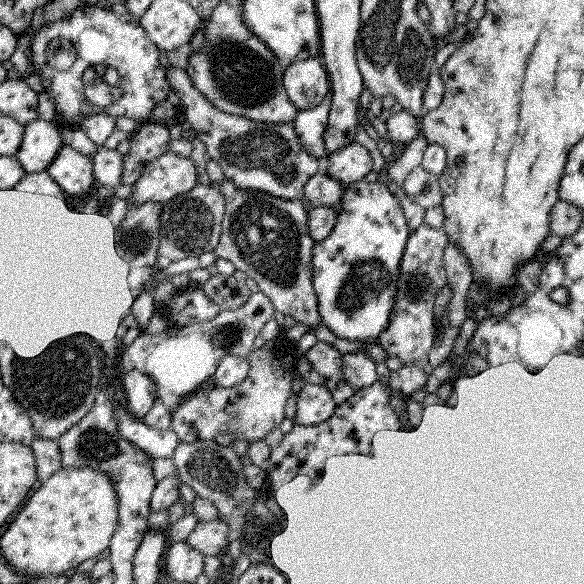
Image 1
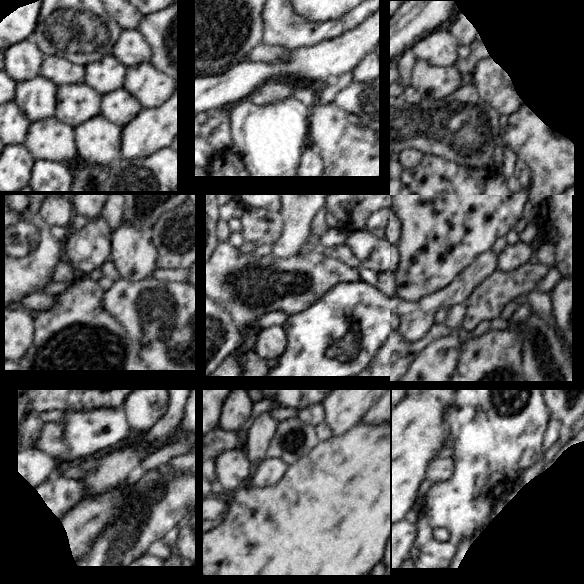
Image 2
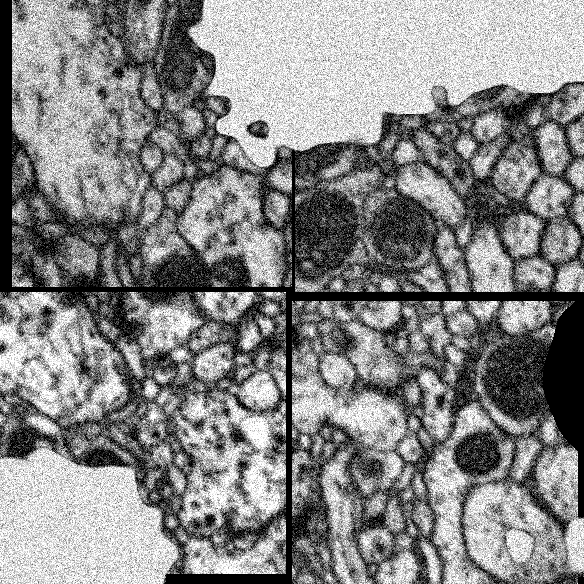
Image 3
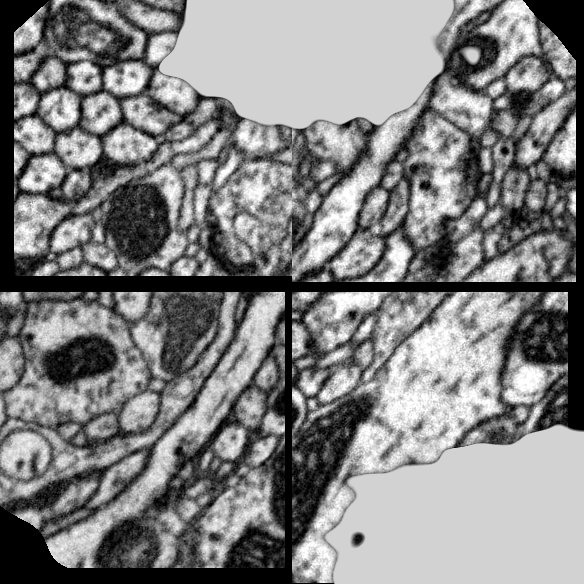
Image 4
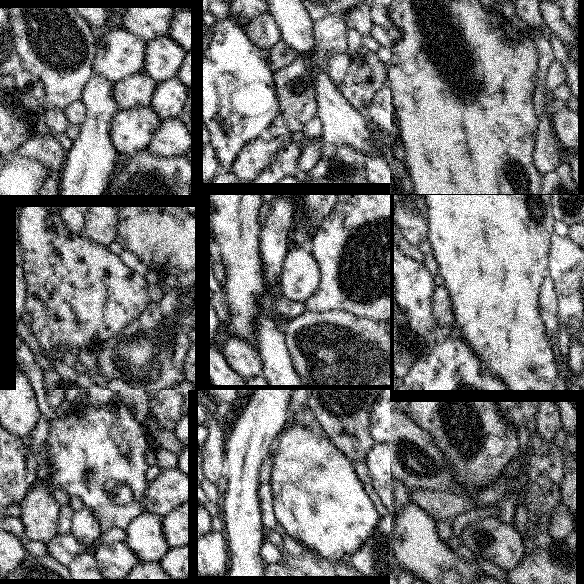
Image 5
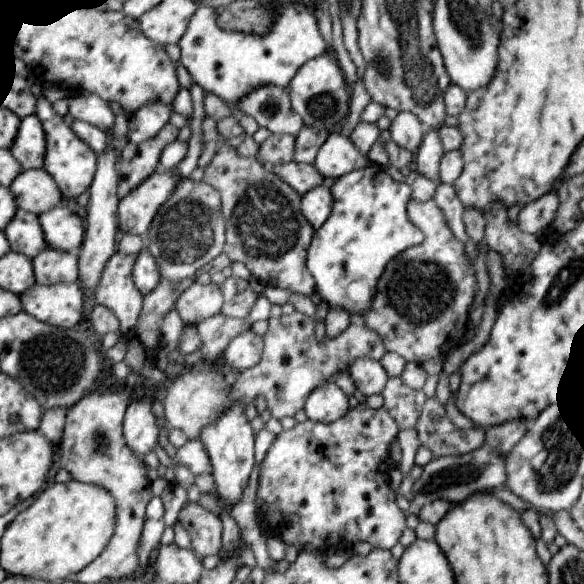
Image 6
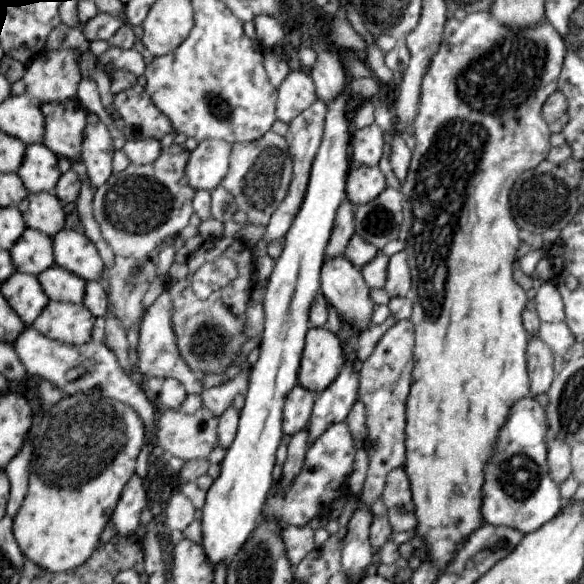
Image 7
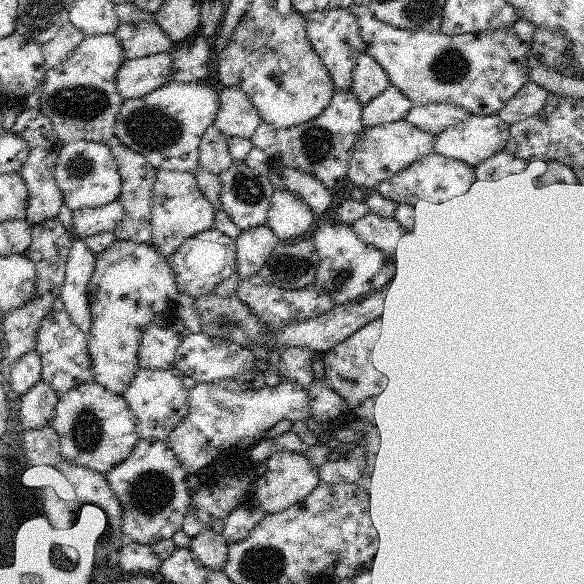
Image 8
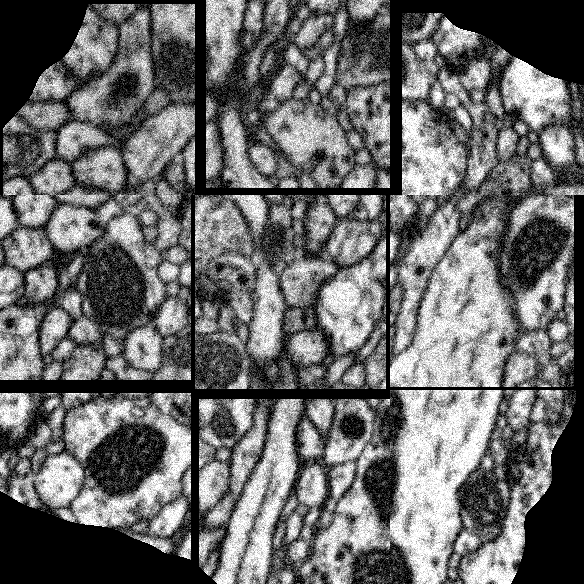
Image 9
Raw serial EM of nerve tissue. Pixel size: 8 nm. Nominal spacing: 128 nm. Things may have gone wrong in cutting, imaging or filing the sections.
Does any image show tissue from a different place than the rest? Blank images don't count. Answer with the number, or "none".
8

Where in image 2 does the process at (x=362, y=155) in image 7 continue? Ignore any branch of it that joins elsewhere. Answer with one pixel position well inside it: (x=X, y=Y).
(x=234, y=468)

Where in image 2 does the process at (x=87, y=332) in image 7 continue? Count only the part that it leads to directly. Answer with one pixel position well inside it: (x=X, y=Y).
(x=152, y=86)

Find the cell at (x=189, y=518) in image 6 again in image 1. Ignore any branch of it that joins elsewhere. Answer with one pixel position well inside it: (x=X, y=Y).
(x=212, y=538)

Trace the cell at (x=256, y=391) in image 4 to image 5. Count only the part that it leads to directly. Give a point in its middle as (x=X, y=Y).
(x=242, y=358)

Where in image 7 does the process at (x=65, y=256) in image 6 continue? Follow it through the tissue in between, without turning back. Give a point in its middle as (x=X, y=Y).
(x=59, y=285)

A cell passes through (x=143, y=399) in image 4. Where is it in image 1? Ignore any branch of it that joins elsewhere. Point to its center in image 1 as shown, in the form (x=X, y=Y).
(x=307, y=83)

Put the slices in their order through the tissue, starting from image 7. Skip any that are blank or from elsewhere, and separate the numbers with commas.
7, 4, 9, 5, 2, 1, 3, 6

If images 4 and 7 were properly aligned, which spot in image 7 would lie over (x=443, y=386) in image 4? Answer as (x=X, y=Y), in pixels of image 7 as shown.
(x=474, y=352)

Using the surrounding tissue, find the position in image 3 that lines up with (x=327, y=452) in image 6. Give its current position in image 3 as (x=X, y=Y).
(x=250, y=442)

